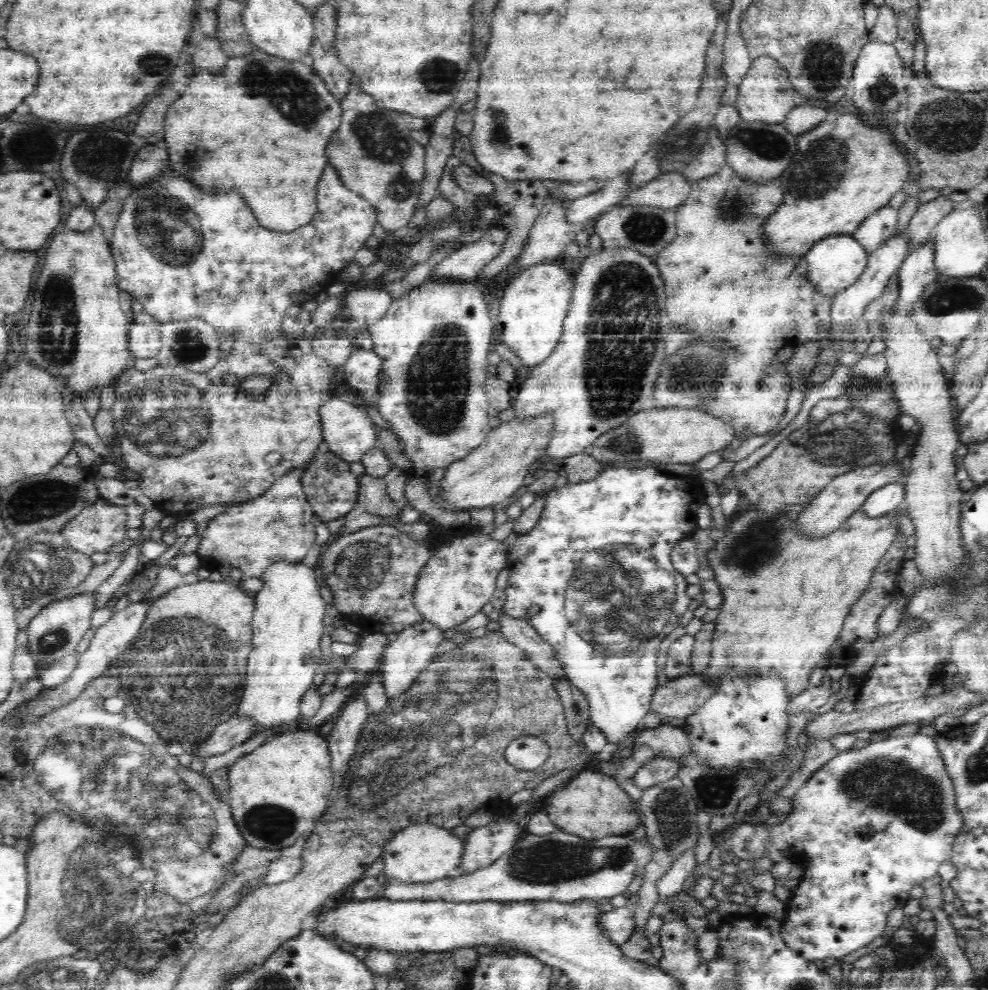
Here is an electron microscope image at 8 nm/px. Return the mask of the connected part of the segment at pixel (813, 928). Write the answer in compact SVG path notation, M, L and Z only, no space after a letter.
M916 732L916 734L908 734L908 736L888 737L888 740L872 742L868 746L852 750L852 752L839 752L838 756L834 756L824 763L799 787L798 792L792 798L792 812L780 824L774 825L774 828L768 828L767 824L754 826L750 822L740 821L724 829L718 836L713 834L712 836L715 837L715 842L718 843L721 852L730 852L731 856L736 858L736 863L742 865L760 858L770 858L773 864L790 858L790 860L796 860L801 866L804 866L804 876L799 879L802 888L796 888L796 894L792 894L789 901L786 902L786 922L782 924L781 935L785 939L786 945L805 959L818 963L830 963L836 961L836 958L843 958L846 954L870 944L872 940L876 940L884 932L886 922L888 922L888 914L894 908L904 907L908 896L911 896L910 888L914 884L920 885L922 880L931 876L936 877L940 865L946 863L953 856L953 844L964 828L964 824L965 819L957 809L954 785L950 775L946 772L945 760L942 759L940 748L936 746L936 740L932 736Z

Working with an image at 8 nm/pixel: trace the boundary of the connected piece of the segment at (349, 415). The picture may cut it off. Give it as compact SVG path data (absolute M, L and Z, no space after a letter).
M332 397L319 408L319 415L322 419L323 447L337 461L358 462L367 450L377 446L377 425L372 423L364 406L358 407L357 404Z

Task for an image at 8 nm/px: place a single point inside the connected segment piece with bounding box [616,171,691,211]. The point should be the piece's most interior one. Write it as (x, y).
(668, 191)

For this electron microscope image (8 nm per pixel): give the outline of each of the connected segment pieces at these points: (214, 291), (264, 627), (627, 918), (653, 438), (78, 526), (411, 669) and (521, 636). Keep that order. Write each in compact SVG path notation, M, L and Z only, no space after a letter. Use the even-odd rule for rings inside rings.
M326 166L320 182L318 182L318 214L314 216L314 220L294 232L276 232L276 230L268 230L262 228L258 224L258 220L254 218L250 206L244 202L244 198L238 192L220 192L220 194L208 194L204 190L200 190L198 186L194 186L192 182L184 180L182 176L178 176L176 172L172 172L173 168L168 171L166 176L162 176L160 180L153 183L146 183L141 187L131 189L131 193L126 197L124 202L124 210L118 214L118 220L114 227L109 247L116 265L117 286L121 291L126 291L132 295L134 300L142 304L144 310L151 314L158 322L158 325L173 320L186 320L187 318L200 317L208 324L216 327L220 331L220 338L225 339L232 337L236 341L246 343L265 343L267 340L275 339L281 334L281 320L286 316L286 310L289 306L302 305L308 299L314 299L318 293L326 290L334 282L338 280L344 267L348 266L355 260L354 255L359 248L365 246L366 240L372 236L374 224L377 222L376 210L372 204L363 198L360 194L354 193L342 182L340 172L334 166ZM192 216L198 216L198 222L192 224Z
M275 559L261 576L264 586L255 594L255 610L253 616L253 650L248 659L246 687L238 706L240 717L252 717L256 730L262 728L283 728L299 722L299 700L313 686L317 669L320 666L321 639L328 632L324 626L327 603L322 599L320 586L316 582L316 570L306 566L302 559L290 562L288 559Z
M632 906L613 907L612 910L599 916L598 924L601 931L614 944L624 944L633 934L634 911Z
M664 407L656 410L642 410L620 426L610 429L597 438L586 452L598 462L638 462L689 464L695 463L709 452L727 447L735 438L735 430L720 418L714 418L704 411L685 407Z
M101 497L83 507L60 533L74 550L91 555L107 552L128 538L126 529L126 506L110 503Z
M423 619L420 624L408 626L406 630L399 632L398 638L394 642L389 642L379 669L384 683L384 691L389 700L402 694L415 682L415 679L422 674L422 667L436 657L438 647L443 640L445 640L444 631L436 624Z
M504 612L498 622L500 622L499 632L509 642L525 651L536 669L554 678L557 682L567 679L554 648L542 639L535 629L531 629L526 621L511 618Z

